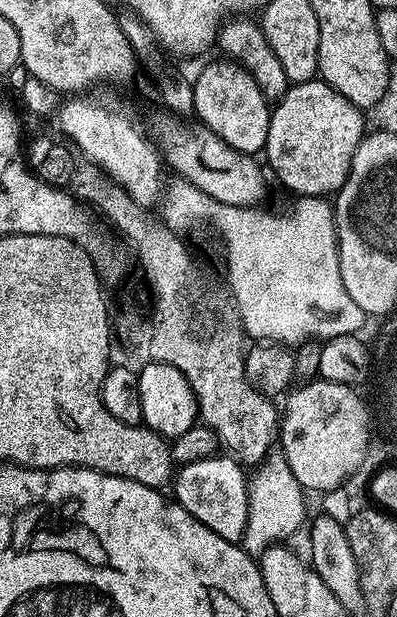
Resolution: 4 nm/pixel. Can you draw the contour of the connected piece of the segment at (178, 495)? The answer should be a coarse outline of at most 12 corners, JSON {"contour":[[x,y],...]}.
{"contour":[[226,453],[184,463],[173,498],[241,544],[248,475]]}

